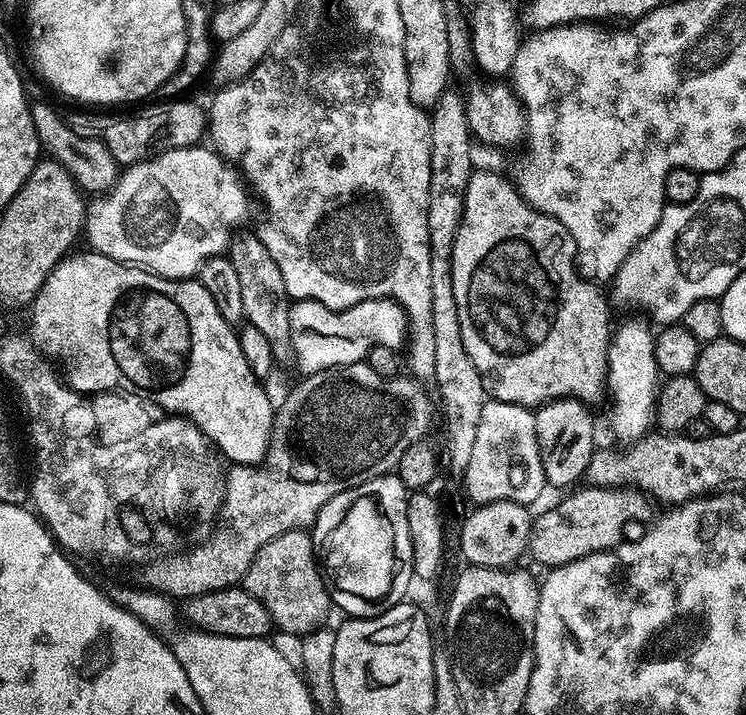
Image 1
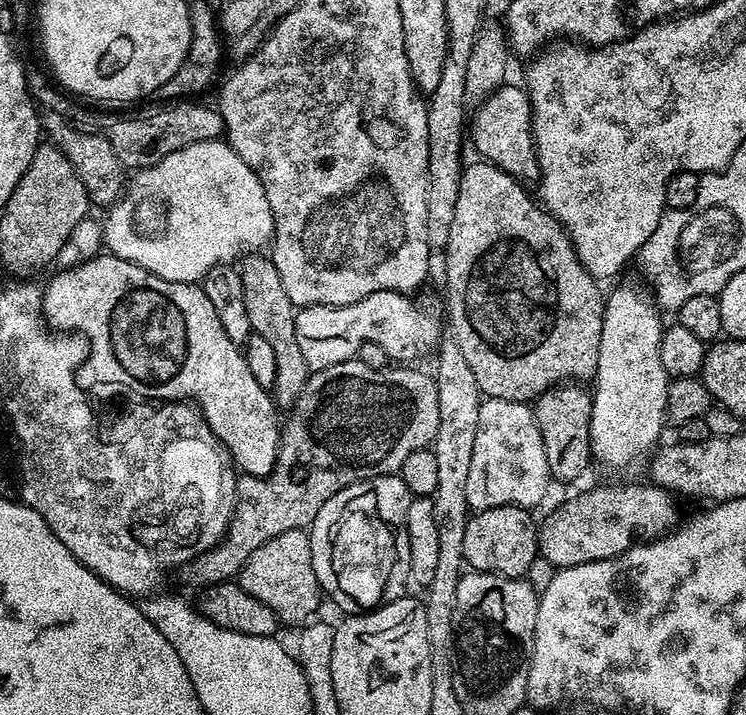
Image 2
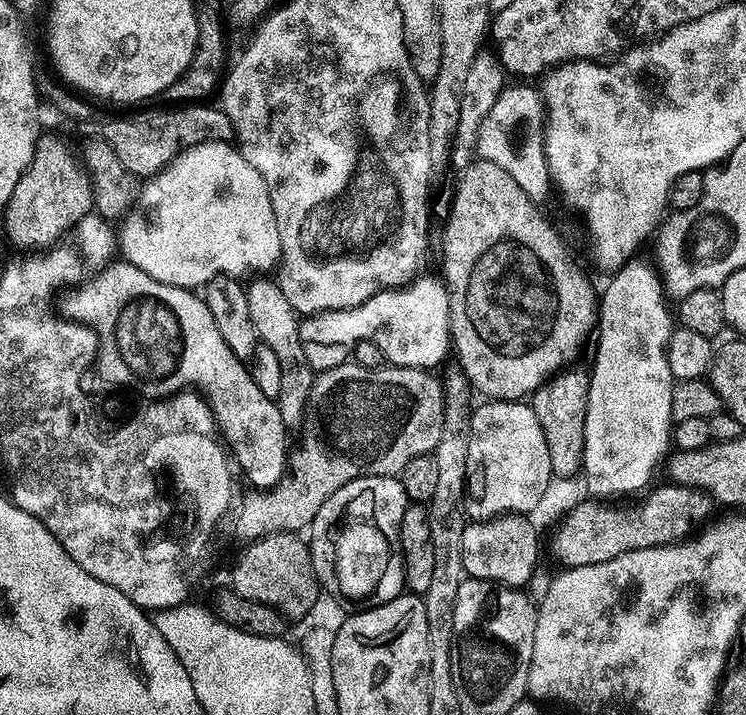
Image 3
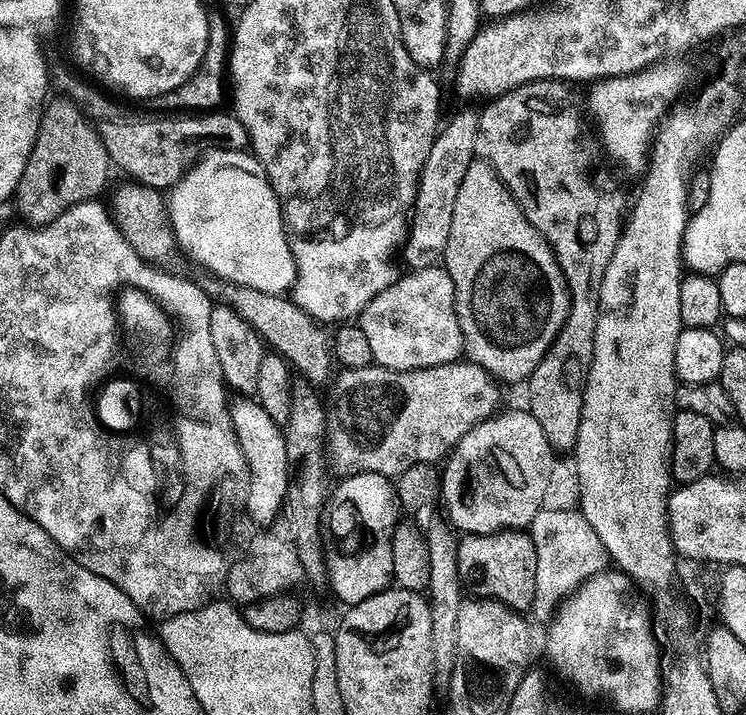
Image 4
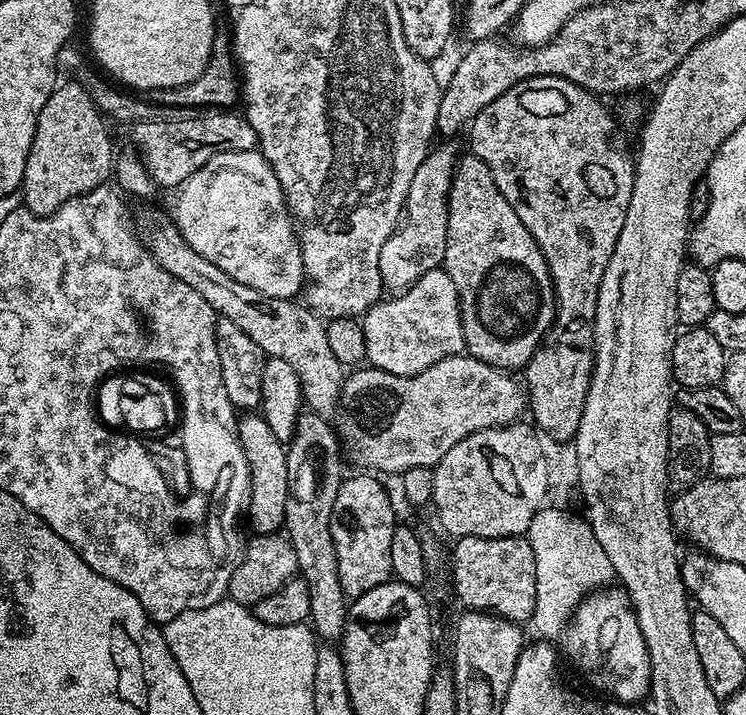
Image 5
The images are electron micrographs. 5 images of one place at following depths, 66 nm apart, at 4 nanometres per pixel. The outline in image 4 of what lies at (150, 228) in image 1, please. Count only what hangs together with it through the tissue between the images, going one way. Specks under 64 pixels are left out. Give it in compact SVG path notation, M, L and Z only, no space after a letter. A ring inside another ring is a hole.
M225 148L209 150L173 184L166 196L169 222L176 236L176 248L184 251L208 272L229 280L235 287L250 287L270 295L281 295L296 280L296 263L284 231L280 199L268 181L268 175L251 151L231 152Z

